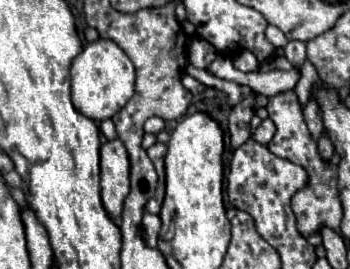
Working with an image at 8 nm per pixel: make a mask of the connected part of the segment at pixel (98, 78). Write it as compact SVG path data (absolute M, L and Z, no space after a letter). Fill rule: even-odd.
M100 38L96 42L86 44L84 50L74 58L70 76L74 108L96 122L112 118L118 110L126 106L126 102L134 94L134 66L130 58L112 40Z

